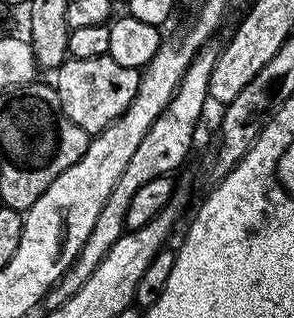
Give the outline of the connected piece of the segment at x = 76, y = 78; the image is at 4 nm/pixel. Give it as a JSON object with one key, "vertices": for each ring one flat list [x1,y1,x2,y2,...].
{"vertices":[[105,54,92,60,67,57,58,67,56,77,58,79,53,79,52,85,60,96,64,116,93,136,108,128,108,124,115,122,129,108,138,91,140,74,132,68,124,68,124,64,116,64,116,60]]}

